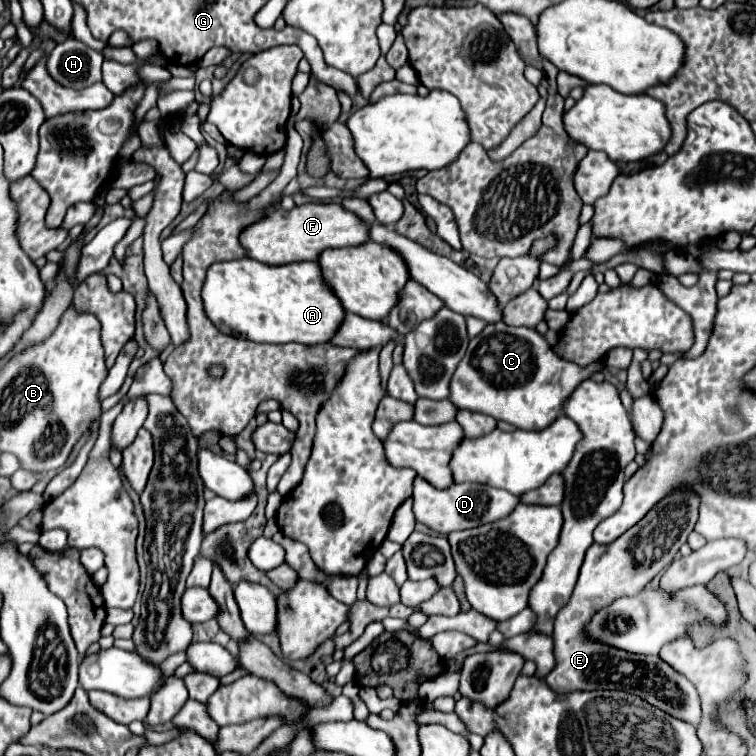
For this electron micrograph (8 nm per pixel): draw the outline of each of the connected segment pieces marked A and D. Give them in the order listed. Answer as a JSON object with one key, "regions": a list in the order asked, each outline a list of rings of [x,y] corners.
{"regions":[[[[239,258],[209,266],[203,290],[203,310],[223,334],[243,336],[253,342],[327,342],[343,322],[345,310],[321,278],[317,262],[267,266]]],[[[419,476],[415,478],[413,484],[413,514],[415,520],[425,524],[427,528],[435,530],[435,532],[443,532],[449,534],[453,530],[467,530],[467,528],[475,528],[487,522],[495,522],[503,516],[507,516],[507,512],[511,514],[511,510],[519,504],[519,498],[513,496],[507,490],[501,488],[493,488],[487,484],[477,484],[477,482],[467,482],[467,484],[453,484],[451,488],[445,490],[437,490],[433,488],[427,480],[421,480]]]]}

